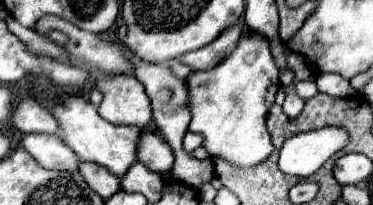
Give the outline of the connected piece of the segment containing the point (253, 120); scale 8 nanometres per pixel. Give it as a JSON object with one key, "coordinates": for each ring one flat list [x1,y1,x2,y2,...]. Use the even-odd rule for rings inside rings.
{"coordinates":[[244,35,244,37,240,37,234,51,224,61,220,61,216,67,212,67,208,71,194,71,192,75,186,77,186,85,188,85,188,103,186,105,190,107,190,113,192,113,190,131,200,133,204,137,202,147,210,153,210,157,214,157,214,159,220,157,240,169,254,167,254,165,262,163,264,159,268,159,268,155,276,149,272,145,272,139,270,139,270,133,266,127,266,115,274,103,274,99,270,99,268,93,278,87,278,73,280,71,270,53,268,39,256,37,256,35]]}

